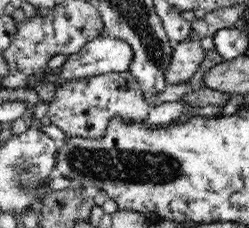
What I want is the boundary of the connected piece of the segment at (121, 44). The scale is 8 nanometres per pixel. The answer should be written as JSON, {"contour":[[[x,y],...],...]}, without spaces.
{"contour":[[[102,35],[66,60],[60,73],[54,78],[56,86],[65,80],[88,77],[94,74],[122,73],[129,71],[134,52],[127,41]]]}

